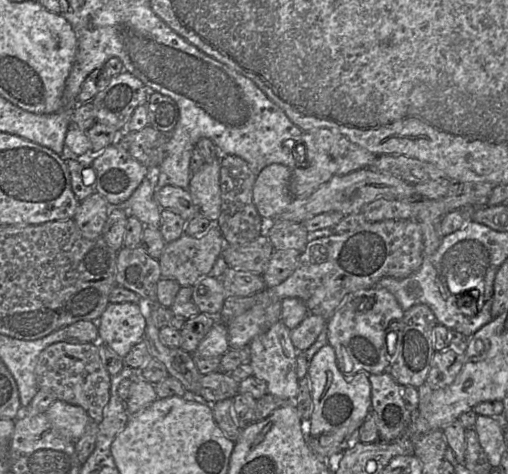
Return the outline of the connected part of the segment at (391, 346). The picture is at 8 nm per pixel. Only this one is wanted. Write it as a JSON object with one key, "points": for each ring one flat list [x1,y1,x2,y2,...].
{"points":[[382,287,358,290,345,297,326,328,328,343,335,349,337,365,346,378,359,371,381,374,389,370,403,317,404,310,395,296]]}

